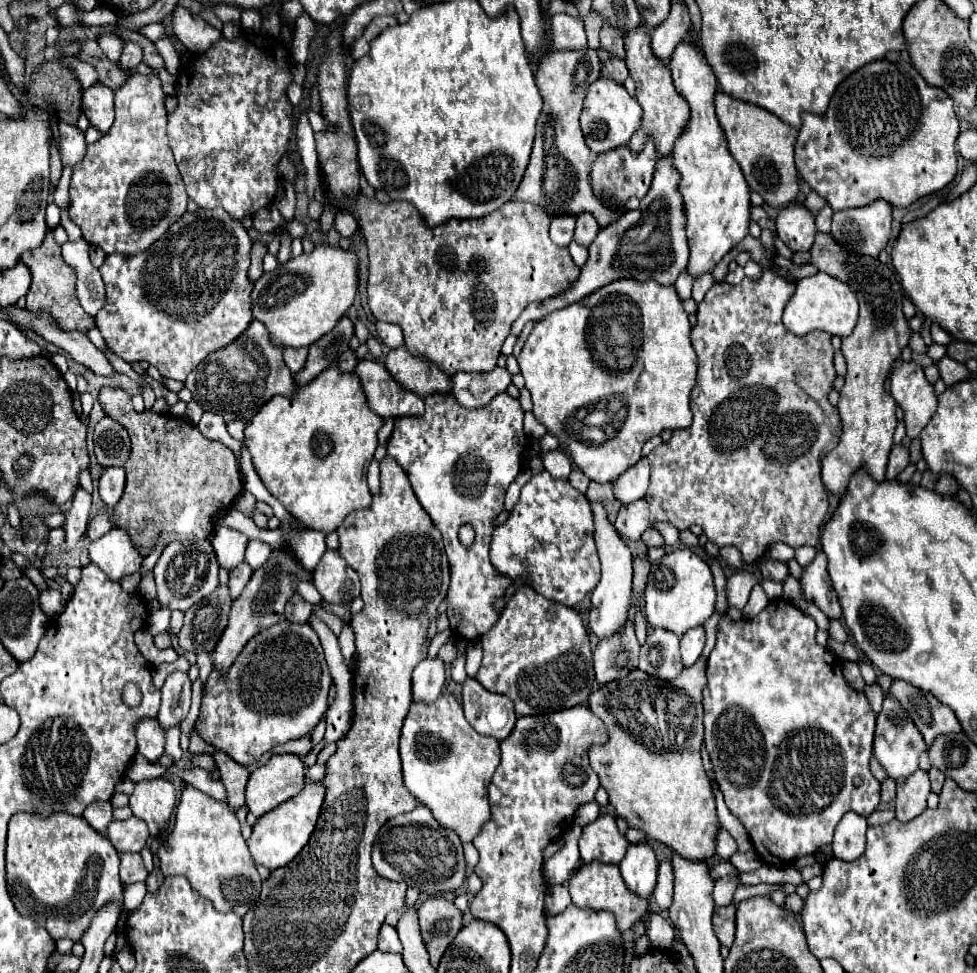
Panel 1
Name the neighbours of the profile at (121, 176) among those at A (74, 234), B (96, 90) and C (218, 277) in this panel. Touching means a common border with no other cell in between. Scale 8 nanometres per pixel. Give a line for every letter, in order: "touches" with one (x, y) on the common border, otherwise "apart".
A: touches (75, 223)
B: touches (114, 114)
C: touches (151, 243)

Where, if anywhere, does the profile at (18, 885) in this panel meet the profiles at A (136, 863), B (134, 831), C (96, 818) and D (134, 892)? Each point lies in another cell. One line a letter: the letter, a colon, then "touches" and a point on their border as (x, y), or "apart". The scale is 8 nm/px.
A: touches (118, 871)
B: touches (111, 843)
C: touches (92, 826)
D: touches (123, 901)

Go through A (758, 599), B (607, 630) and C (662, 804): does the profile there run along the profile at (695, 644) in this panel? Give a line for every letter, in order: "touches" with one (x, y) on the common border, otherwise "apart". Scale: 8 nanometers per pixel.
A: apart
B: apart
C: touches (693, 663)

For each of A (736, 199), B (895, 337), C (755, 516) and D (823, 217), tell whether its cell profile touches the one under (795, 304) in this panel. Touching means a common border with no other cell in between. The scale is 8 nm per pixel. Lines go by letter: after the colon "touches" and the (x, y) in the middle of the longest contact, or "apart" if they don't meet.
A: apart
B: touches (854, 293)
C: touches (794, 332)
D: apart

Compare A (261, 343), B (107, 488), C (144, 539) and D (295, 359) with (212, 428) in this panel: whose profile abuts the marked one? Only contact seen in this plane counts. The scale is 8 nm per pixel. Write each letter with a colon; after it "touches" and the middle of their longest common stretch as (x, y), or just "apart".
A: touches (218, 415)
B: apart
C: touches (219, 442)
D: apart

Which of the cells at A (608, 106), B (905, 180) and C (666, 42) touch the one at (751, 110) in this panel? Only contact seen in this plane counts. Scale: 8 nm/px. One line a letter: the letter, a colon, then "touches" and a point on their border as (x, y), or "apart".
A: apart
B: touches (794, 156)
C: apart

